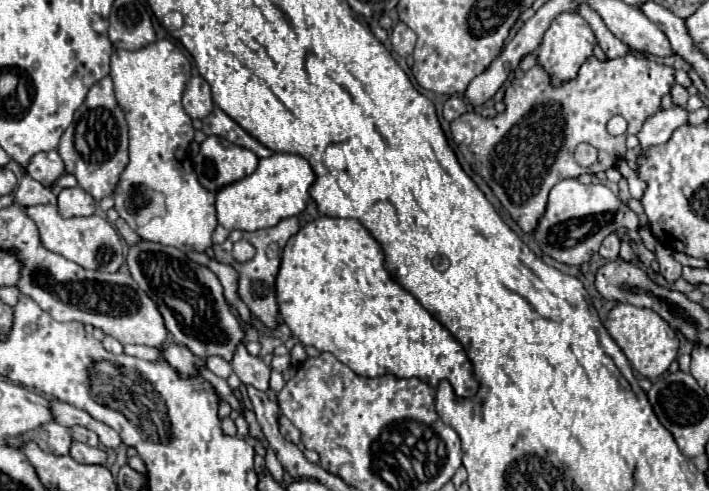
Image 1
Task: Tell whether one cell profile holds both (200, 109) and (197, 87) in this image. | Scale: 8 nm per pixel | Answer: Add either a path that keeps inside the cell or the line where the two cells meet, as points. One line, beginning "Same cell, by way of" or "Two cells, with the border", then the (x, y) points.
Same cell, by way of (197, 106)

